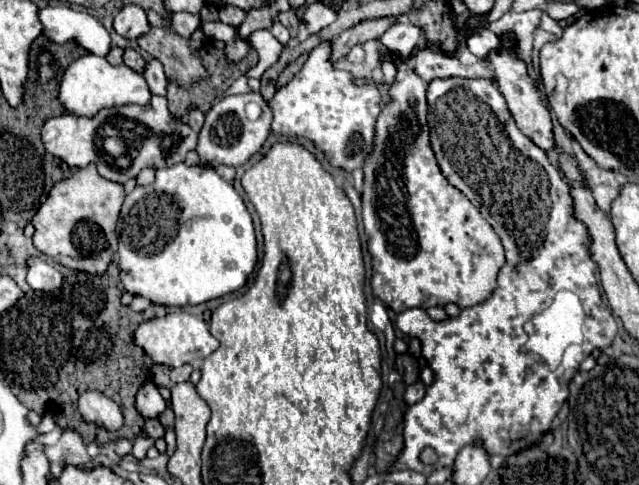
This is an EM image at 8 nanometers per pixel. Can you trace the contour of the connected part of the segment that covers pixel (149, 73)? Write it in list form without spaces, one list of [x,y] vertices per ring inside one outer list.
[[[158,59],[148,61],[148,67],[144,71],[144,79],[146,79],[146,83],[148,83],[148,87],[150,87],[150,91],[154,95],[166,95],[168,79],[166,79],[164,69],[162,69],[162,65],[160,65]]]

